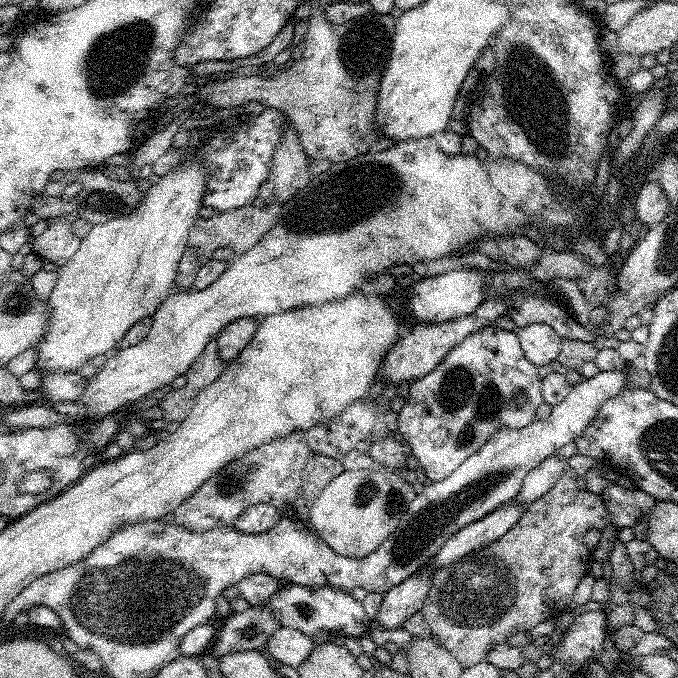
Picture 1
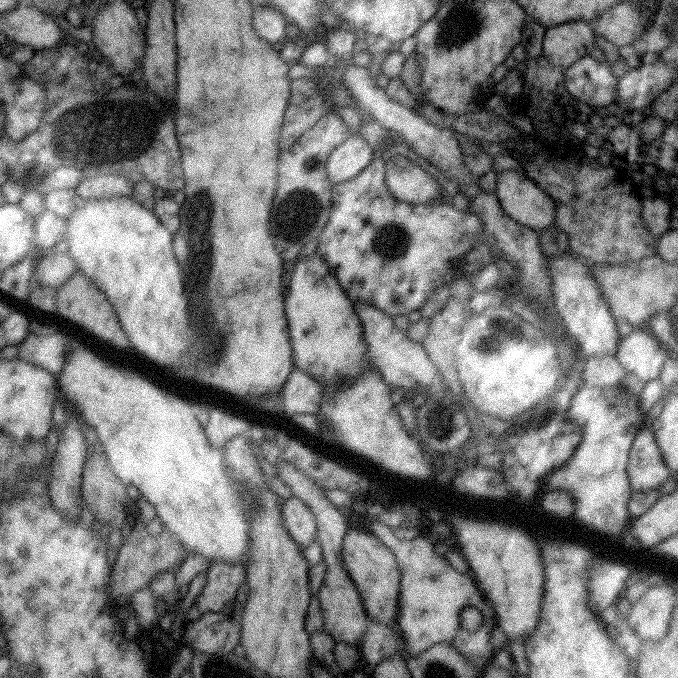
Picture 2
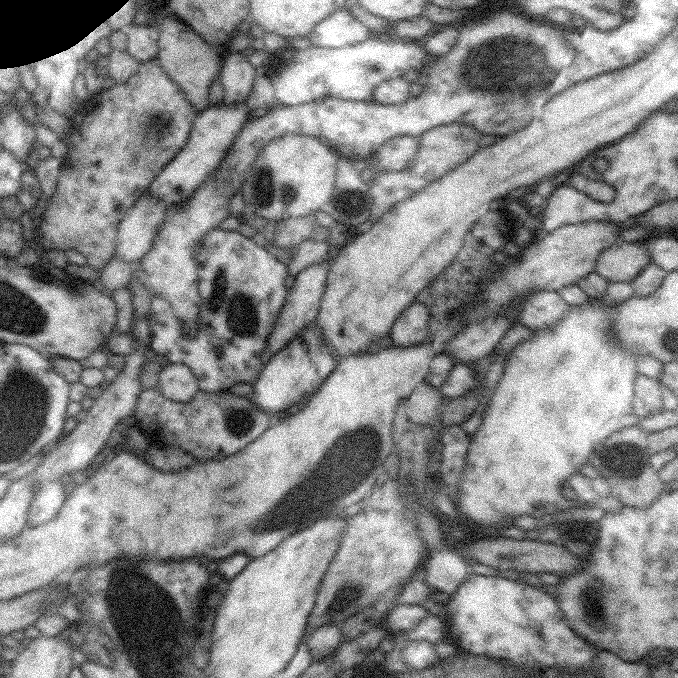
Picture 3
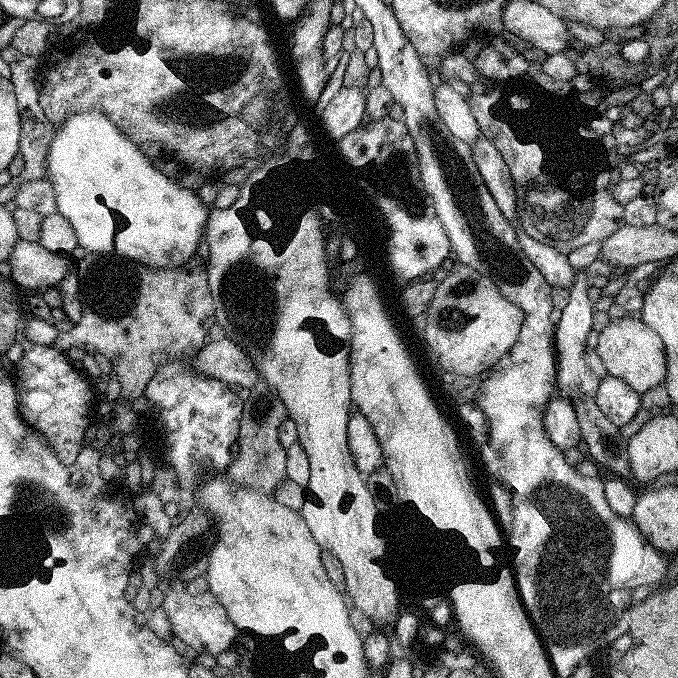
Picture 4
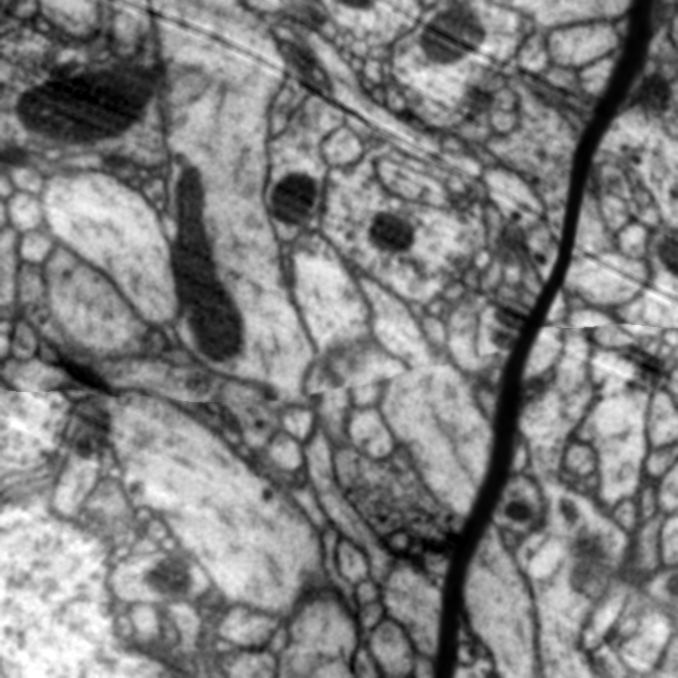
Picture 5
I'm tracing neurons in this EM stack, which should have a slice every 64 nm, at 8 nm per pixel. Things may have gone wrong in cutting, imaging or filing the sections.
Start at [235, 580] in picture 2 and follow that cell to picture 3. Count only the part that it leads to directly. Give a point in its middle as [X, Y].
[649, 400]

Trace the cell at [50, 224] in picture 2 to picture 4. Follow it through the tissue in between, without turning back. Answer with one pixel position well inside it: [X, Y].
[58, 237]

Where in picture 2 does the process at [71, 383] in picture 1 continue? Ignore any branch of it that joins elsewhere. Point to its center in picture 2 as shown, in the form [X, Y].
[345, 620]

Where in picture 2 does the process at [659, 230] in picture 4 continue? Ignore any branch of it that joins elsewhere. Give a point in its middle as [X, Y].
[640, 290]

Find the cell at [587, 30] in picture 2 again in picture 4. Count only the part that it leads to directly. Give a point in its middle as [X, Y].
[532, 24]

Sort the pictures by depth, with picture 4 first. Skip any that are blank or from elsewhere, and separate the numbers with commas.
4, 1, 3, 5, 2

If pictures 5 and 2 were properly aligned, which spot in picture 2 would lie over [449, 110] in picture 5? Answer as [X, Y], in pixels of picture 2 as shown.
[463, 100]

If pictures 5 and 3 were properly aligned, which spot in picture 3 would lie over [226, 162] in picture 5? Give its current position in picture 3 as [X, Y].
[206, 500]

